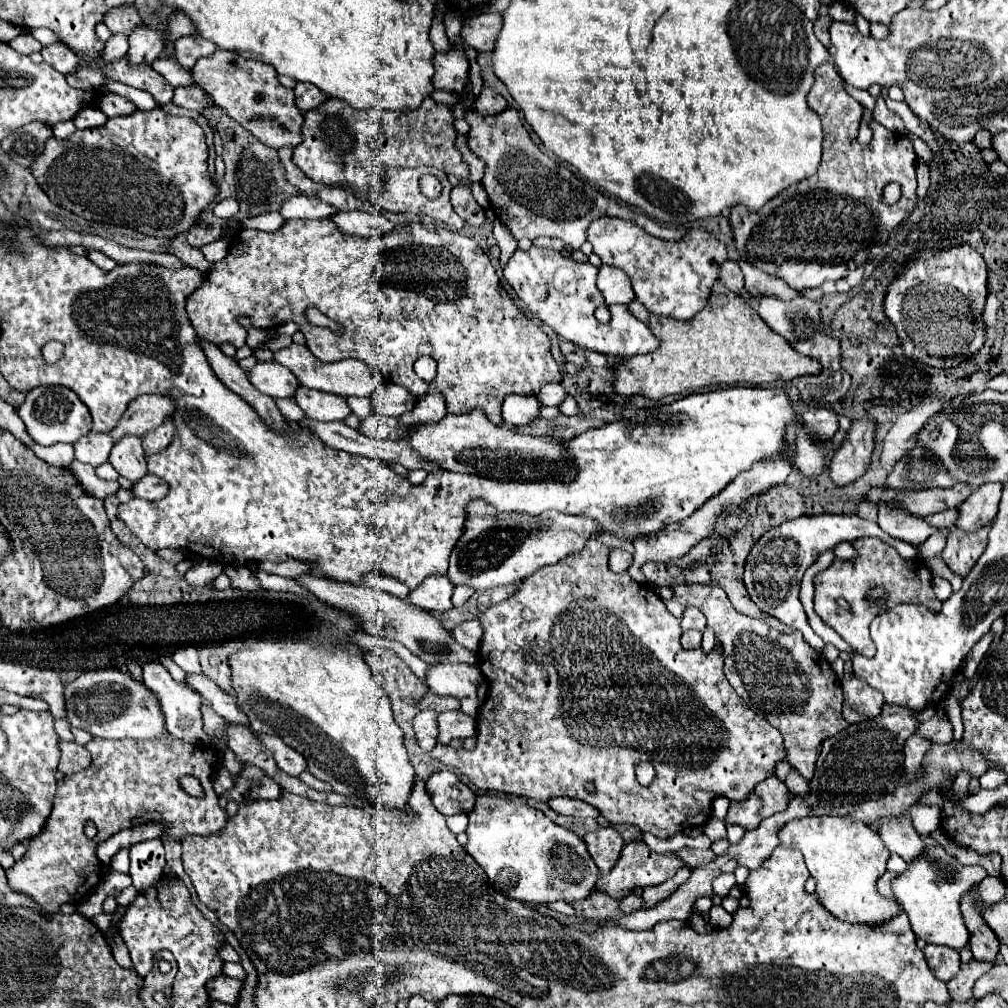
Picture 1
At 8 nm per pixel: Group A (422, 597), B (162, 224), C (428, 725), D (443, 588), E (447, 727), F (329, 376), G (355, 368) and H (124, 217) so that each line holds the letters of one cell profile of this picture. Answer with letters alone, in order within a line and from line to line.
A D
B H
C
E
F G

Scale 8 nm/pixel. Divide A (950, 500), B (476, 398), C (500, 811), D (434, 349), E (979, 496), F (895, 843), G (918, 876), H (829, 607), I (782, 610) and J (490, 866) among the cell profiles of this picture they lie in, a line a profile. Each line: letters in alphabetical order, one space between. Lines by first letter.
A
B D
C J
E
F
G
H
I

